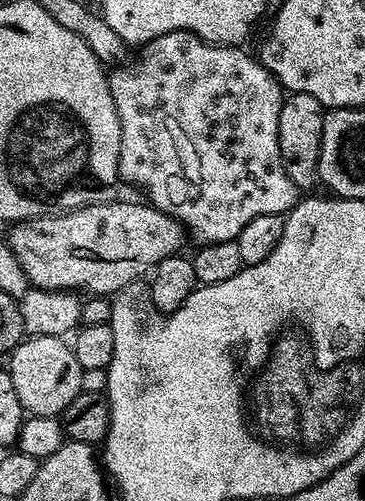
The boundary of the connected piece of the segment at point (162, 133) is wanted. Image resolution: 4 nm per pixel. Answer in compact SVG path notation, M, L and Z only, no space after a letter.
M172 31L163 33L144 44L140 48L141 56L138 57L137 63L126 62L124 65L114 66L108 72L111 101L115 101L115 113L119 113L119 129L121 130L118 176L124 182L126 179L127 182L142 187L149 194L148 202L173 219L178 219L197 245L235 241L239 233L243 233L245 226L255 221L255 217L285 215L297 204L299 198L298 187L284 172L283 161L280 160L279 113L287 96L286 92L280 81L262 65L260 58L253 56L252 59L247 52L241 50L245 49L237 45L209 43L190 31Z

